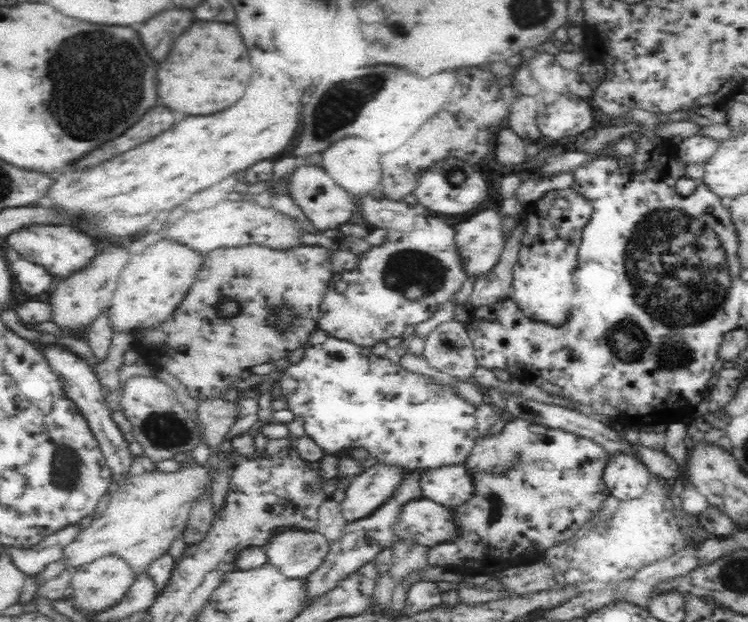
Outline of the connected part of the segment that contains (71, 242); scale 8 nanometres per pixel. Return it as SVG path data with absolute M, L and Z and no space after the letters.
M32 225L27 230L11 233L6 240L9 247L16 249L20 255L44 267L48 275L52 276L52 286L88 268L88 264L96 258L98 248L102 248L102 240L78 232L70 226Z

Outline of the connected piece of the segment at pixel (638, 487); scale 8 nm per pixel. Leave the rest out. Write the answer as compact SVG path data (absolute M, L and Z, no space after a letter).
M624 451L609 454L602 471L611 502L640 497L650 486L651 477L641 460Z

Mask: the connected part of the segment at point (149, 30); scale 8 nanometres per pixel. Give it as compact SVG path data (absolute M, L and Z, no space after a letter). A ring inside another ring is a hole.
M166 10L140 26L138 36L142 46L146 46L148 56L158 62L168 54L172 42L188 28L188 24L192 24L190 10Z

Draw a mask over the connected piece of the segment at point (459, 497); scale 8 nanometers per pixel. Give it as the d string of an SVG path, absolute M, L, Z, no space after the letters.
M462 463L421 470L418 482L422 497L449 508L467 501L474 490L471 477Z

